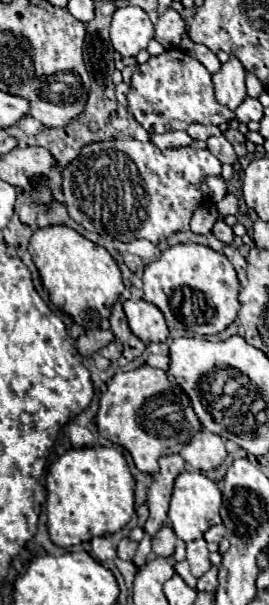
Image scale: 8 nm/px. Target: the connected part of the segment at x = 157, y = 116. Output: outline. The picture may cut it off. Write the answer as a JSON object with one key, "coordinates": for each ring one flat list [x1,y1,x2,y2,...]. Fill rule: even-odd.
{"coordinates":[[168,49,162,55,150,57,148,63,138,65,130,81,128,109,134,119,152,135,152,133,170,133,186,131,190,123,204,125,224,125,236,119,234,111,218,103,214,95,212,75,208,69,184,49]]}

